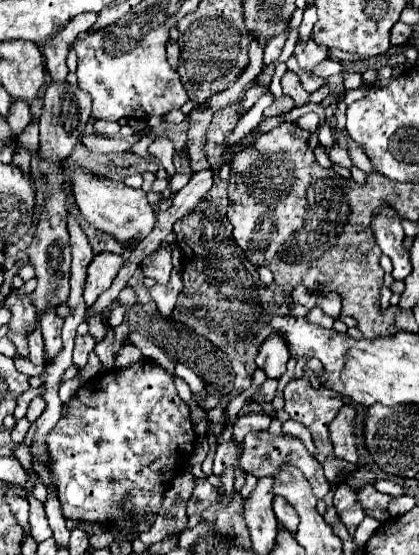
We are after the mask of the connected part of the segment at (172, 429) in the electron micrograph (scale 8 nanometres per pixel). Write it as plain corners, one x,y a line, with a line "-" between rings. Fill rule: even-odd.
137,362
127,368
113,368
103,372
97,380
87,380
75,396
71,396
65,416
55,424
47,436
49,470
57,478
59,500
63,514
71,520
93,522
101,526
113,526
123,516
137,516
137,534
151,530
159,516
165,492
171,480
177,476
177,468
185,468
185,462
195,450
195,432
191,426
191,408
185,404
169,374
153,362

